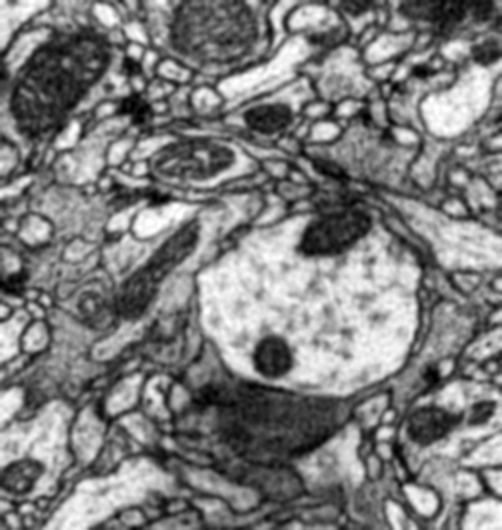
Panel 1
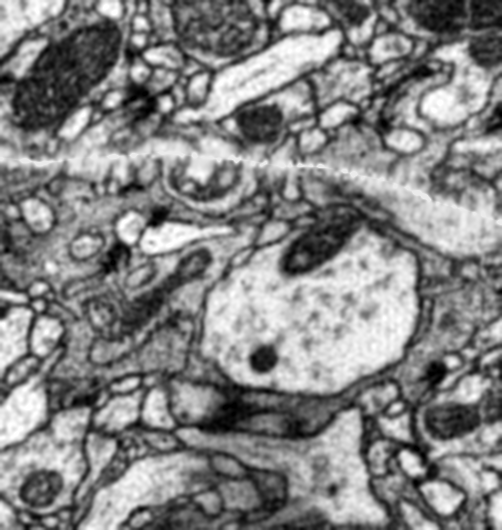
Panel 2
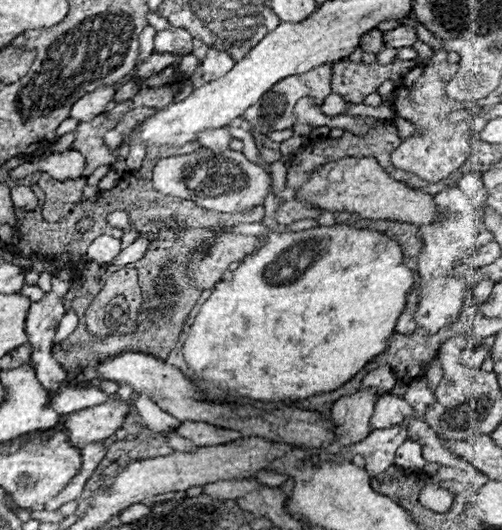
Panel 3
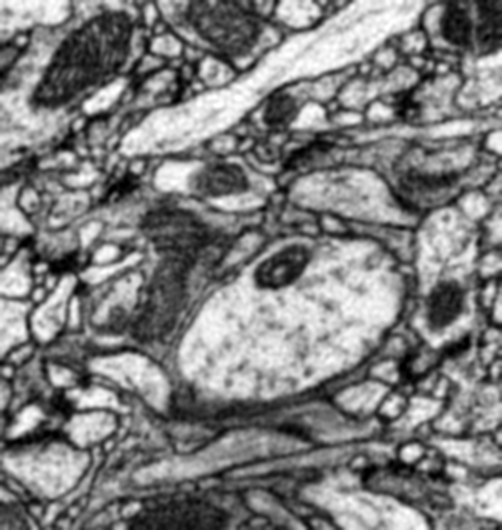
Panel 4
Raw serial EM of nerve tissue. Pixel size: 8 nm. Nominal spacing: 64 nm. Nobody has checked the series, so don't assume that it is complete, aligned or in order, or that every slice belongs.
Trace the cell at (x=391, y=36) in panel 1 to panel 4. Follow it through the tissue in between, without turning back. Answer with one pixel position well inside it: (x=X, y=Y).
(x=411, y=44)

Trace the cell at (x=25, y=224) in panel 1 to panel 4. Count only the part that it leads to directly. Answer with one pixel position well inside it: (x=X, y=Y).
(x=30, y=201)

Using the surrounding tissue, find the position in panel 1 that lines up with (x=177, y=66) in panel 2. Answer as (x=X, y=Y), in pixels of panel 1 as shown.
(x=178, y=77)

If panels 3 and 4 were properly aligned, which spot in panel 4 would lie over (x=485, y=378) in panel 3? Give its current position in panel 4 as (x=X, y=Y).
(x=490, y=386)

